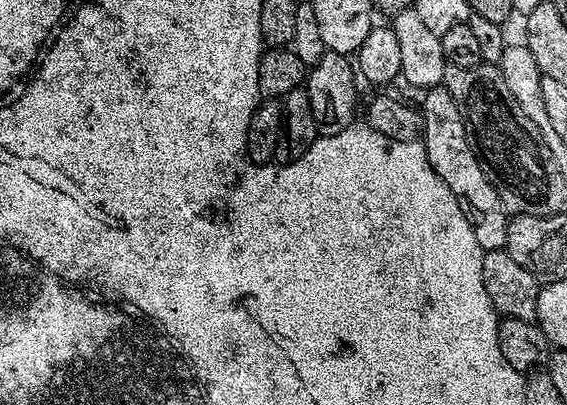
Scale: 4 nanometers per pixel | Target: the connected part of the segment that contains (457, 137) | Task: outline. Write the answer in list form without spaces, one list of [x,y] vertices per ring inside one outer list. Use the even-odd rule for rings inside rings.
[[[436,87],[426,90],[422,97],[423,132],[421,140],[433,171],[459,200],[461,211],[465,211],[479,246],[484,251],[503,249],[507,244],[509,214],[501,203],[501,195],[497,195],[493,183],[485,175],[477,155],[471,149],[465,123],[461,119],[461,111],[457,111],[457,103],[453,103],[453,95],[449,95],[449,91],[445,88]]]

